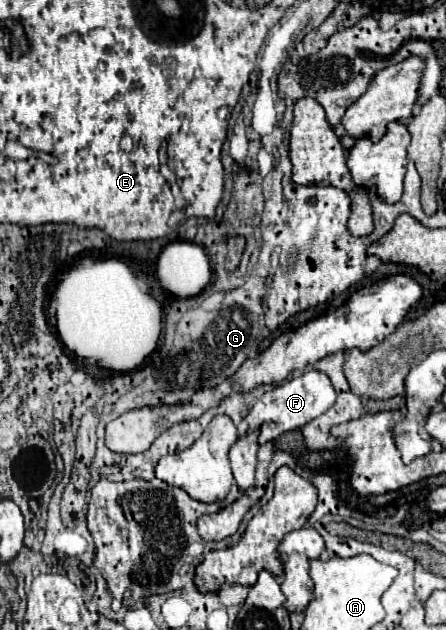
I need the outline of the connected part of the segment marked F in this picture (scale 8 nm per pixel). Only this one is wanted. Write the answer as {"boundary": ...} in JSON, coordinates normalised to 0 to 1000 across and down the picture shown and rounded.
{"boundary":[[[695,587],[695,590],[677,594],[673,600],[655,600],[655,603],[637,606],[610,619],[592,622],[574,635],[574,641],[556,648],[556,657],[547,660],[547,667],[556,670],[561,686],[578,683],[578,689],[583,689],[578,702],[592,705],[592,702],[619,698],[637,686],[668,683],[682,673],[691,673],[695,667],[735,654],[749,644],[749,635],[753,635],[753,625],[749,625],[749,616],[744,616],[735,597],[722,590]]]}

